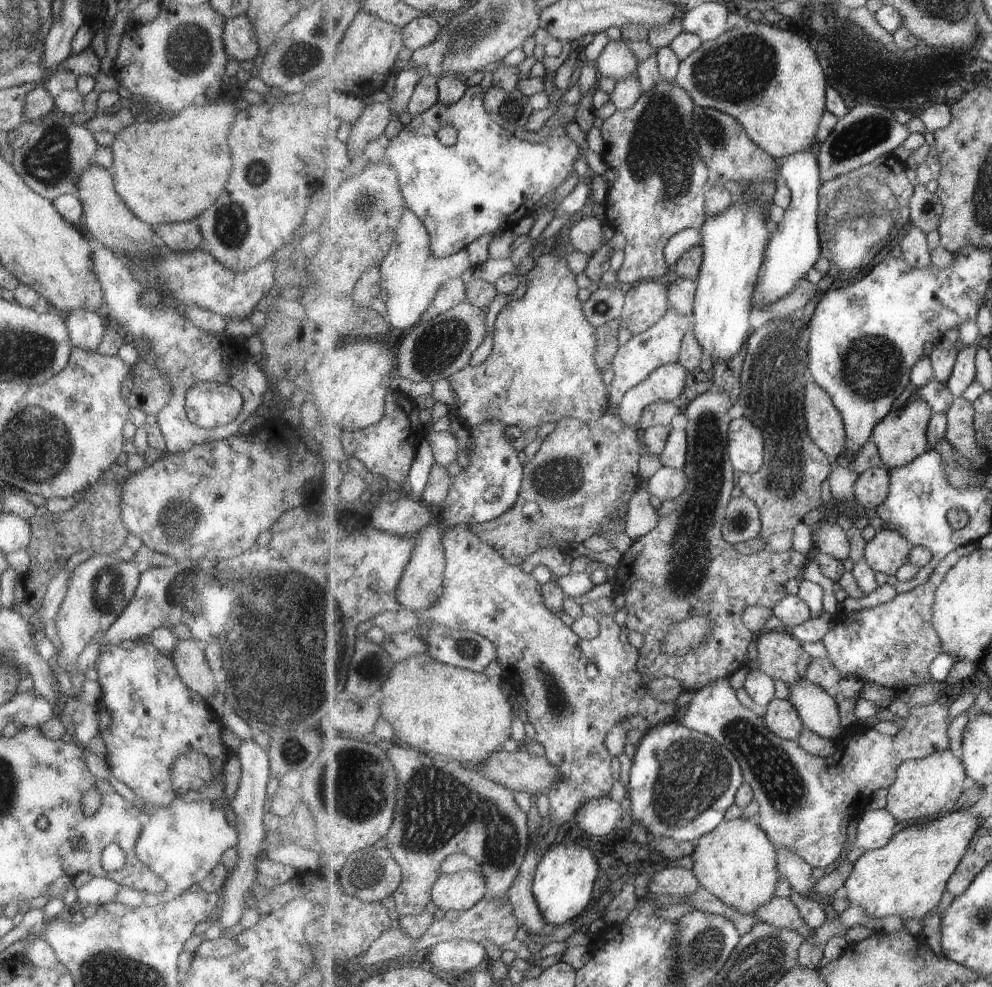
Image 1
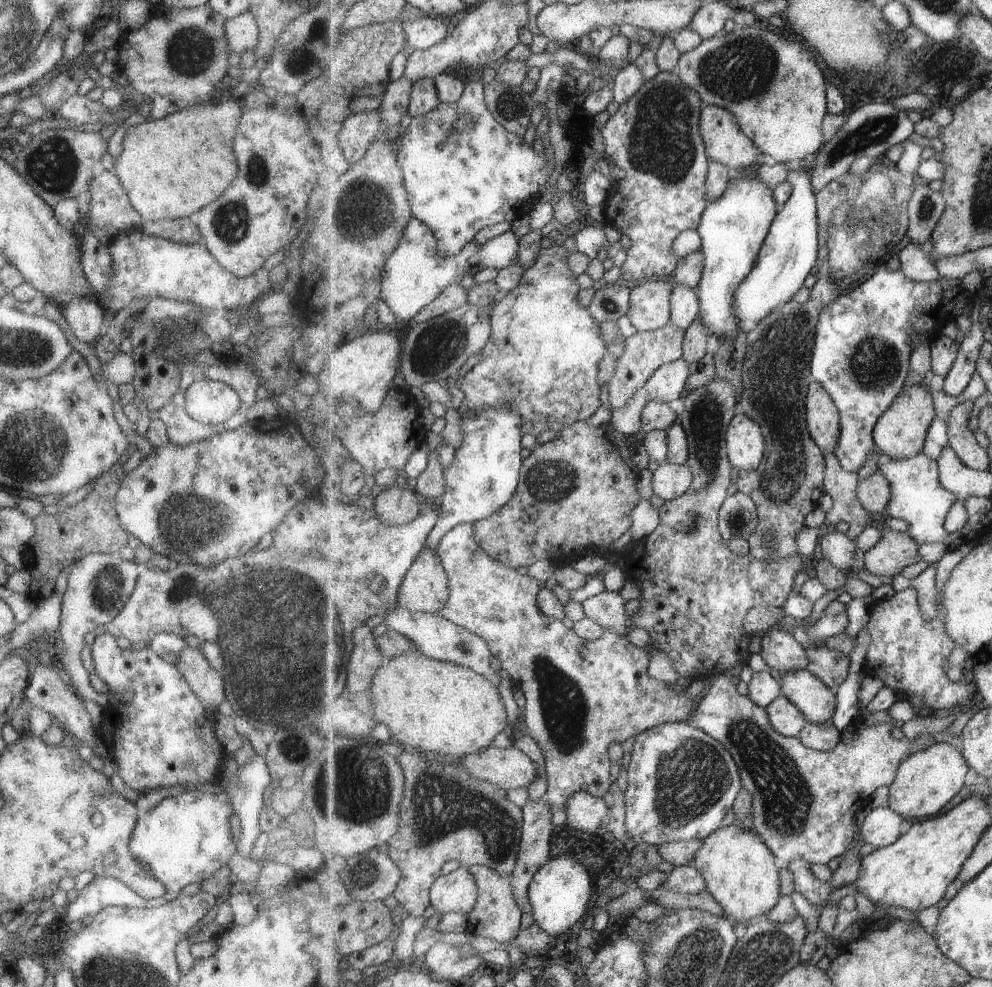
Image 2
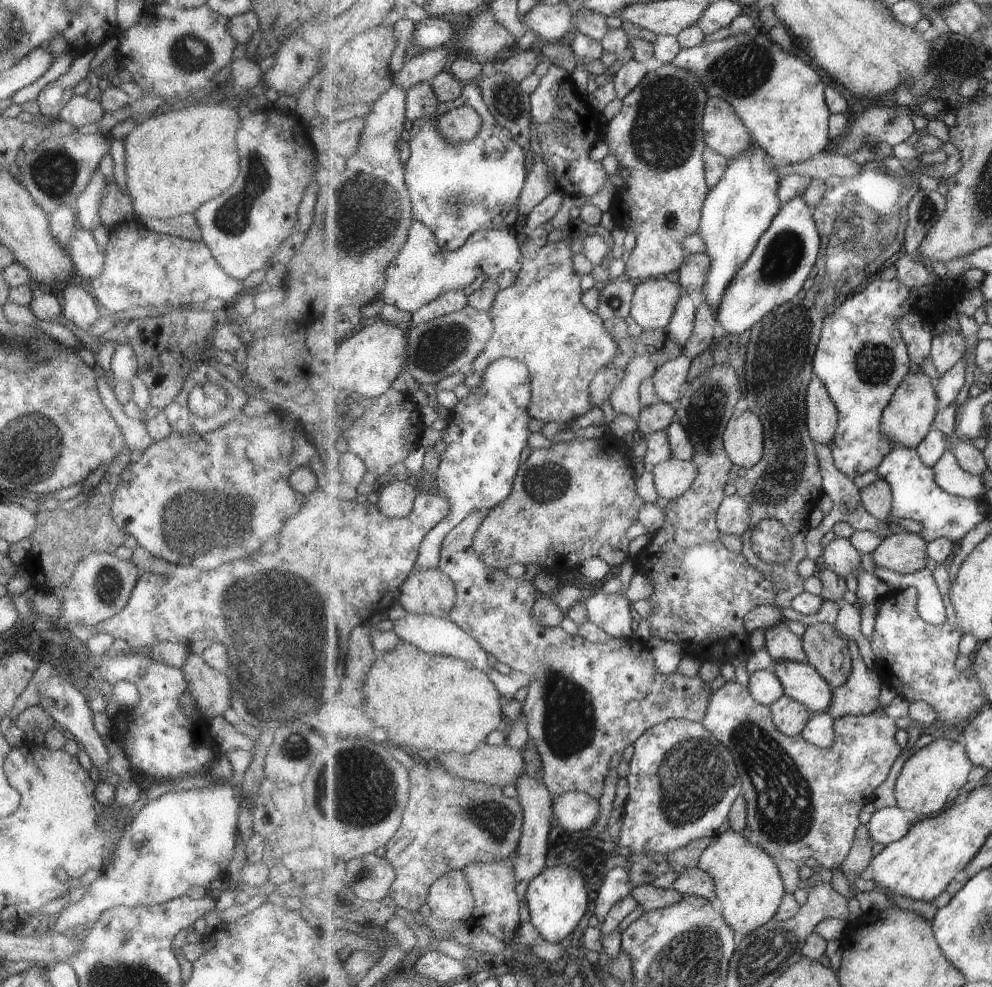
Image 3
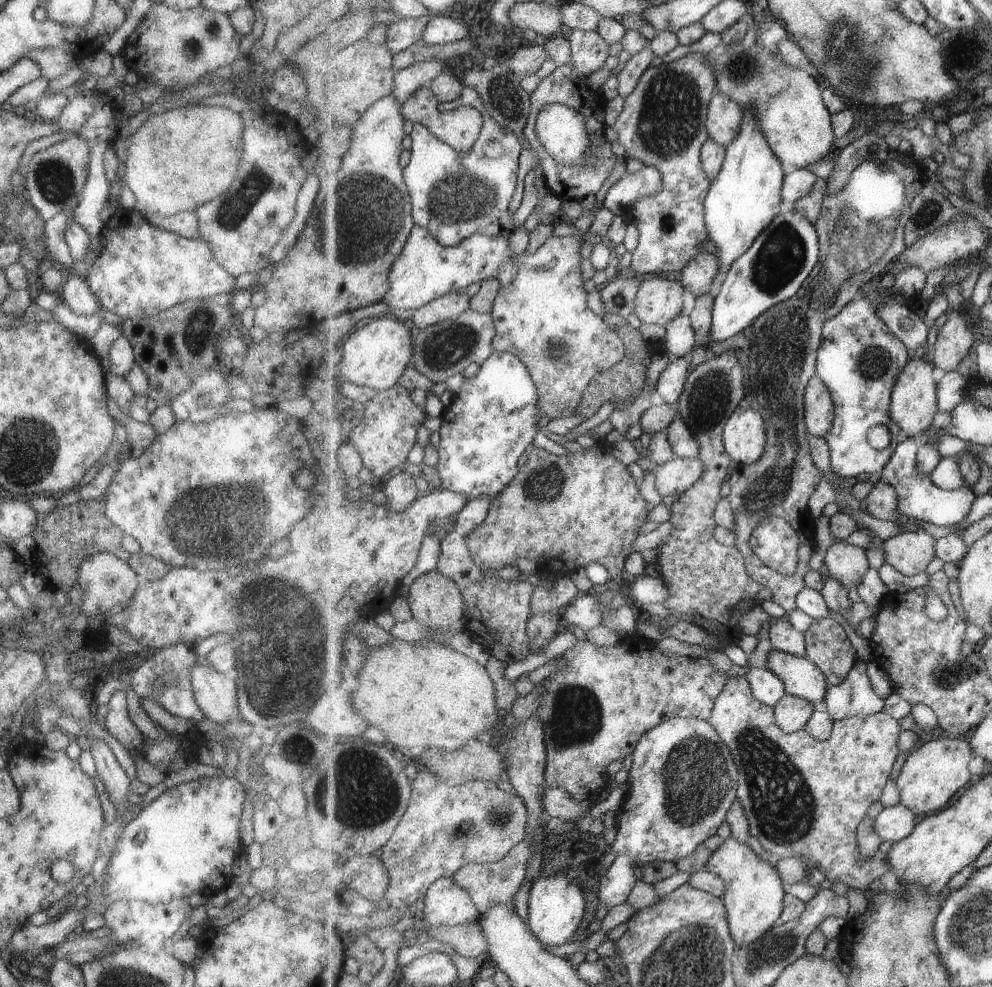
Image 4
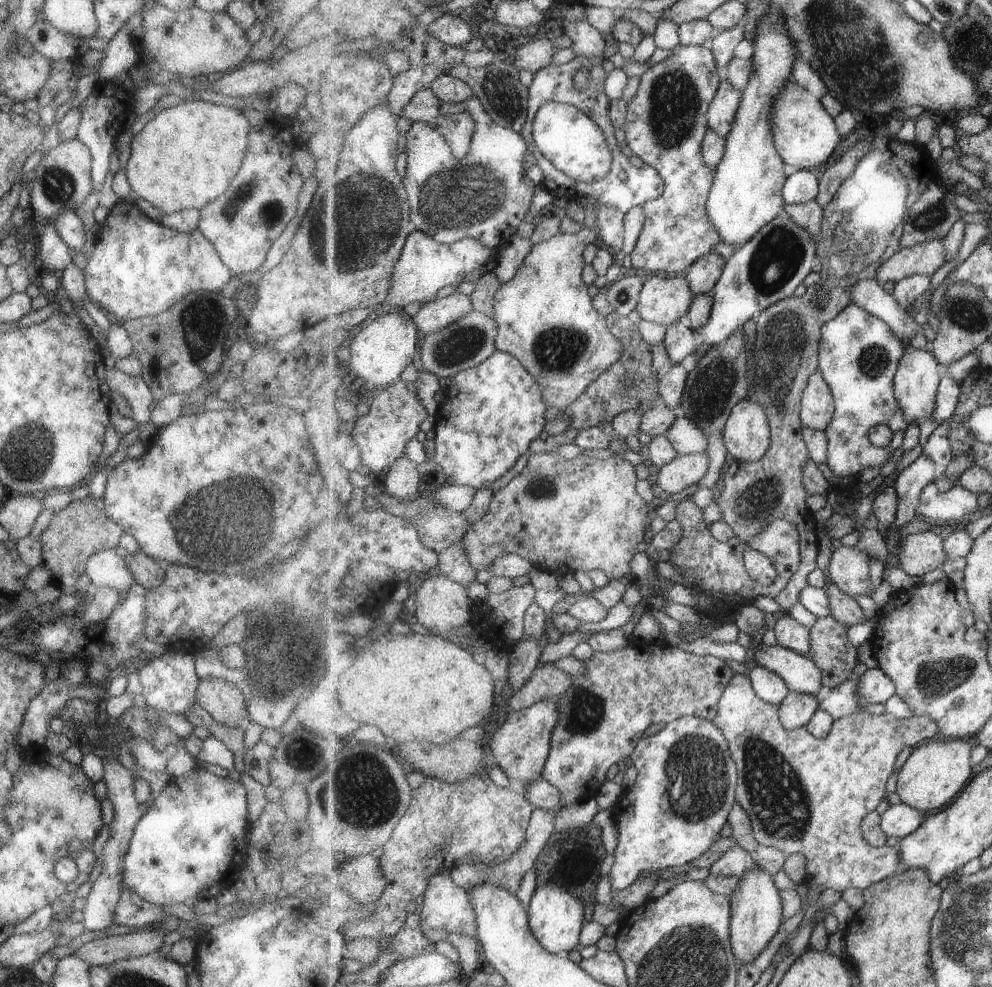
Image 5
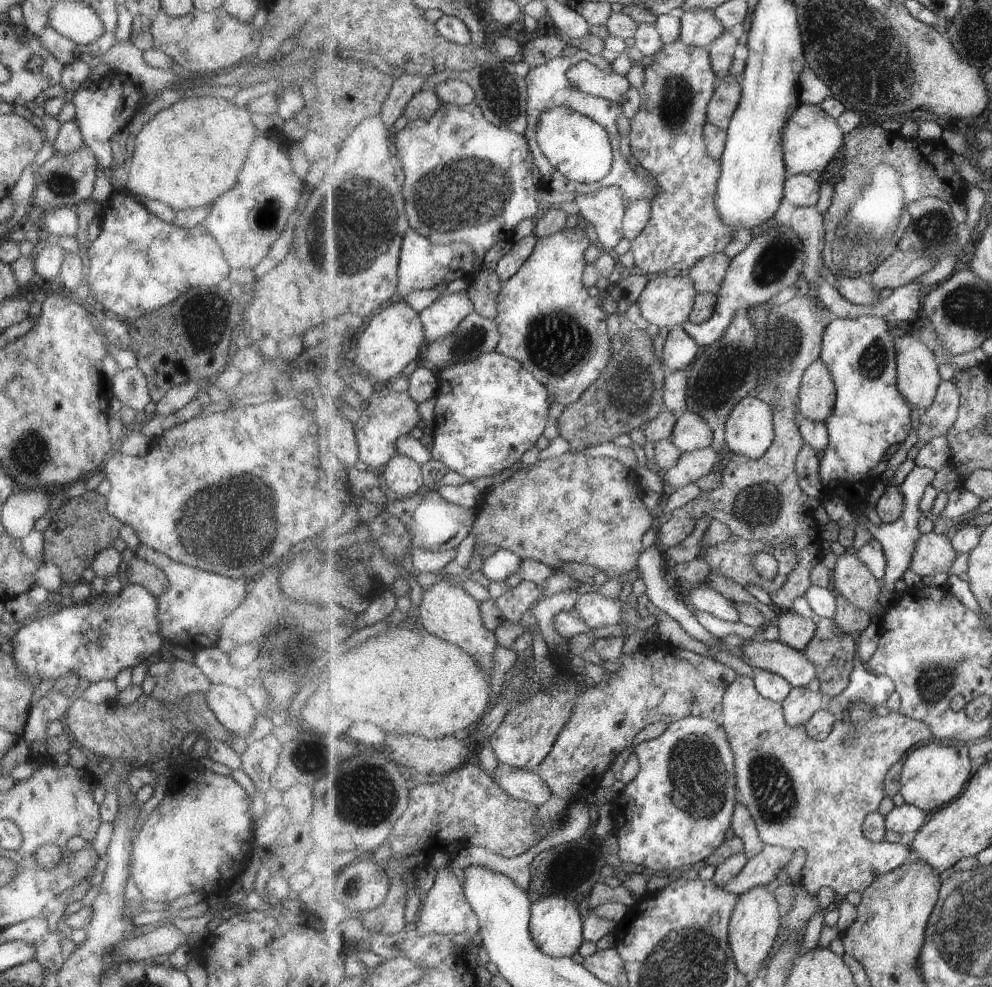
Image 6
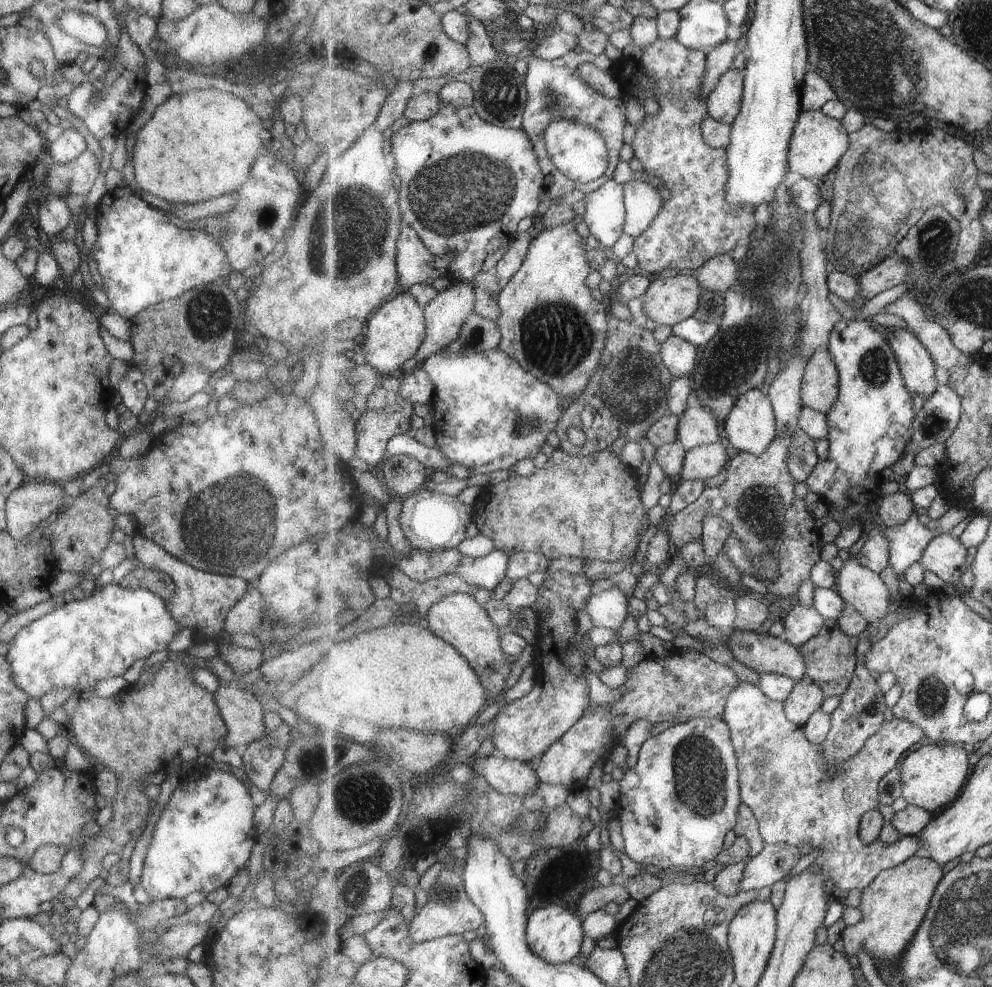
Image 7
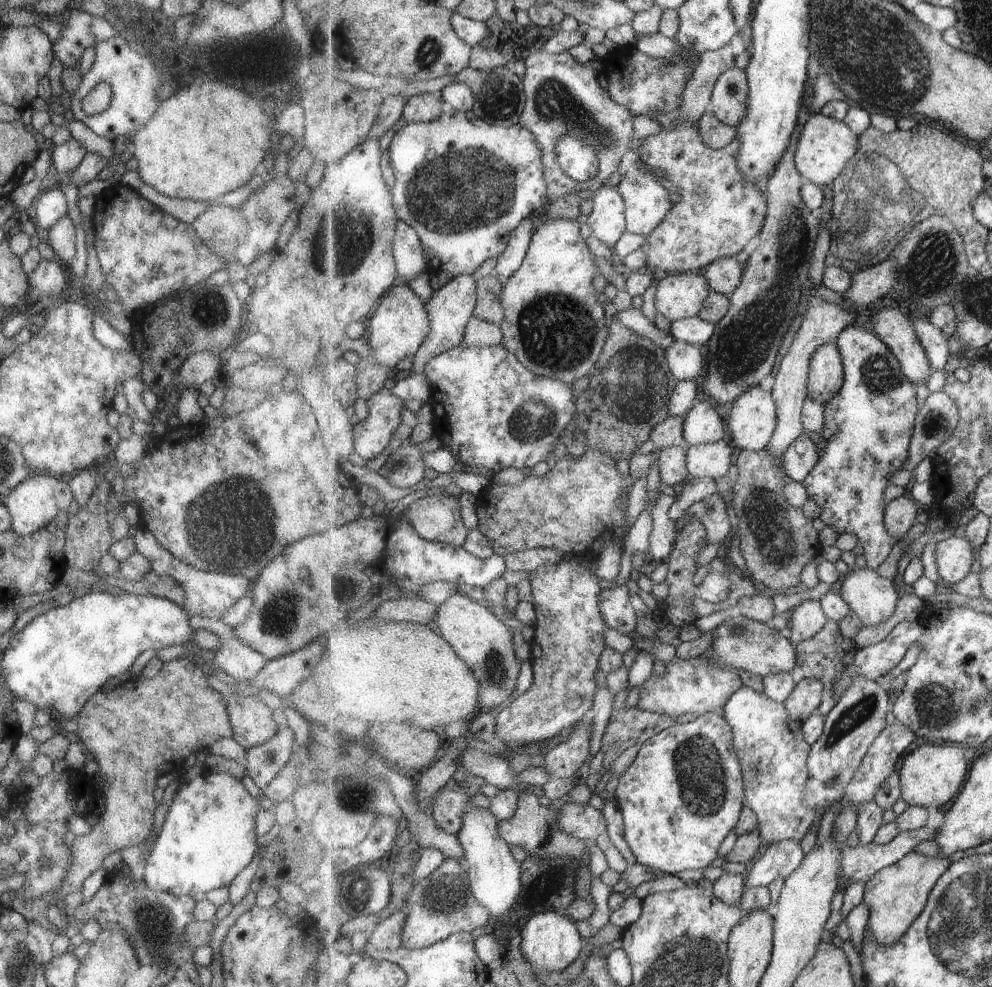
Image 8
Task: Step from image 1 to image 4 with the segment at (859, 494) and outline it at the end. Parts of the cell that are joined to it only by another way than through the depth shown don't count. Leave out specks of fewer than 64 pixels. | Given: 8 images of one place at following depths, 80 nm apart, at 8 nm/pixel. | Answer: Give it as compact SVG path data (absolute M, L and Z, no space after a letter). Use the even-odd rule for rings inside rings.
M879 480L865 498L868 512L883 521L899 520L899 495L889 483Z

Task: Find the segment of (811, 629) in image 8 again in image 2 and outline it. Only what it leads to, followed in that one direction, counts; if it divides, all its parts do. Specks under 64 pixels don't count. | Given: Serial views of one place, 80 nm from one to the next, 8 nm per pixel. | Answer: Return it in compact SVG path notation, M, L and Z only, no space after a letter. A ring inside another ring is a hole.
M775 626L762 635L760 656L780 674L793 669L807 669L810 663L806 649L785 626Z

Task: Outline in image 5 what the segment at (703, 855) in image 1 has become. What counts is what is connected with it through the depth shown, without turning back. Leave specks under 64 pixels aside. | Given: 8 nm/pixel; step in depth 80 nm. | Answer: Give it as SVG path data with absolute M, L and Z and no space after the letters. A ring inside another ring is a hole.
M735 845L723 855L711 868L710 873L718 877L738 876L742 881L730 896L732 918L730 920L730 941L734 955L740 966L751 964L767 948L767 944L779 932L779 926L785 921L781 891L775 886L773 876L759 868L753 855L741 845Z

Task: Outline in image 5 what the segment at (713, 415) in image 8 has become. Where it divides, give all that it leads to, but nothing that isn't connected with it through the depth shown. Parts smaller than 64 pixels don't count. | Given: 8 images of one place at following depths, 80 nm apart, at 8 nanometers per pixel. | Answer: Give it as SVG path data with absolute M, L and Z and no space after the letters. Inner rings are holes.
M687 414L677 417L666 435L680 455L699 454L708 449L704 430Z

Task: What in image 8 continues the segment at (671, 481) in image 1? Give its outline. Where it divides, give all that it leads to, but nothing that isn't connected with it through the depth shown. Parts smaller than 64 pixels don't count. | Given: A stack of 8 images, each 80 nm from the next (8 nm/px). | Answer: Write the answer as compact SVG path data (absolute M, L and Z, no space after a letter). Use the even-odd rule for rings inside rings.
M723 439L716 443L690 445L686 451L688 471L695 477L709 477L715 480L727 476L733 466L732 442Z

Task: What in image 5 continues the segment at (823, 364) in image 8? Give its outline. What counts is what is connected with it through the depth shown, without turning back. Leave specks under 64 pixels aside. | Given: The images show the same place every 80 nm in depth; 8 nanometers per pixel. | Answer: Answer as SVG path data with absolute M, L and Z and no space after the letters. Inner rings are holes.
M817 369L808 380L802 394L801 416L804 426L825 431L834 419L836 409L831 385Z

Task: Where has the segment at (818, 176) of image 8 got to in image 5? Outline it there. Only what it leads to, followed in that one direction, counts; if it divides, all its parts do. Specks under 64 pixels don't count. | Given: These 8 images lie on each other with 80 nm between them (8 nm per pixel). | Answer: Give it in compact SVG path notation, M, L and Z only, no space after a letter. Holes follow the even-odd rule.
M793 76L774 107L772 125L779 154L789 166L799 171L805 169L820 173L823 164L831 158L831 154L845 137L839 132L834 117L827 112L822 100L804 89Z

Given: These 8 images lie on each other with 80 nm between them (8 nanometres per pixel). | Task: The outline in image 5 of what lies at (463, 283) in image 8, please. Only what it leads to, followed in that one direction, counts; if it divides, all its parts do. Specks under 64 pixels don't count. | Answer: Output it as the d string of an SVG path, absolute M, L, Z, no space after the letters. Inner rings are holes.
M455 291L448 297L431 301L414 315L422 337L439 332L474 310L470 295Z

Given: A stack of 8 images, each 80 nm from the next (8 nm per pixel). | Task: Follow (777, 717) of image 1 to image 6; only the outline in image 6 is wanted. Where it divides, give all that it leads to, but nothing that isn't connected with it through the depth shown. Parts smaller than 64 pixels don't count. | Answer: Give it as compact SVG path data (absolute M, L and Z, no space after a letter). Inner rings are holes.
M818 685L793 687L788 697L782 702L787 722L792 727L807 724L808 720L821 708L823 694Z

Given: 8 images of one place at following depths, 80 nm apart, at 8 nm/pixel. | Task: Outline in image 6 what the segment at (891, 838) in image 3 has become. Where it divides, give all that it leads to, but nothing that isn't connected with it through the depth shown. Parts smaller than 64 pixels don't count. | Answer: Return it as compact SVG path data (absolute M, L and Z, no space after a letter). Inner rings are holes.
M900 803L886 815L888 830L902 834L905 839L915 836L927 824L927 814L922 808Z

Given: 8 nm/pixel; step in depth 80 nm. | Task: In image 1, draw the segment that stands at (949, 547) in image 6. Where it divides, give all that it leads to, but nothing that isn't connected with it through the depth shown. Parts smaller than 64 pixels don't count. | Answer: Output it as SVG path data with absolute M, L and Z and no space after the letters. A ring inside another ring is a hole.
M884 529L879 531L875 538L866 543L864 548L864 559L866 564L875 572L882 572L889 576L895 576L897 570L910 562L911 551L914 550L914 544L903 536L898 530Z

